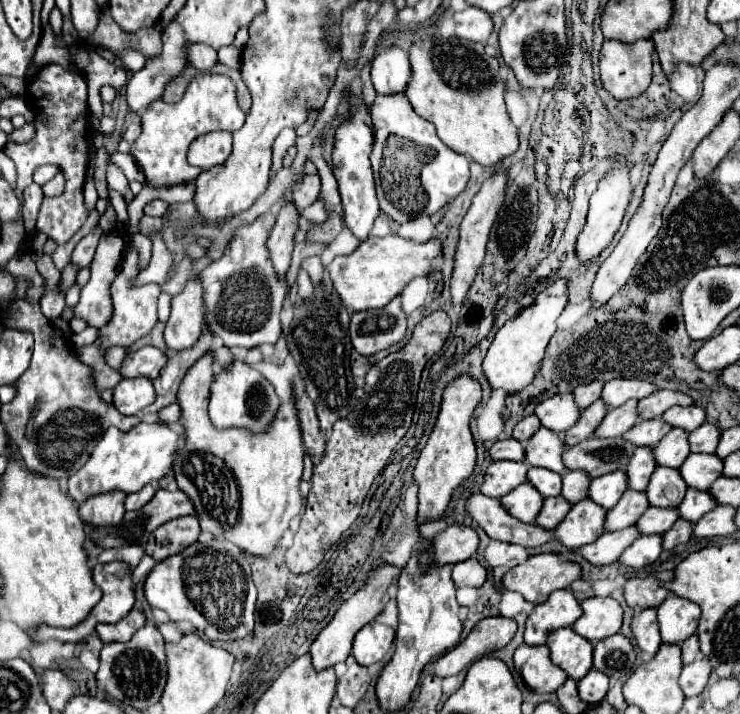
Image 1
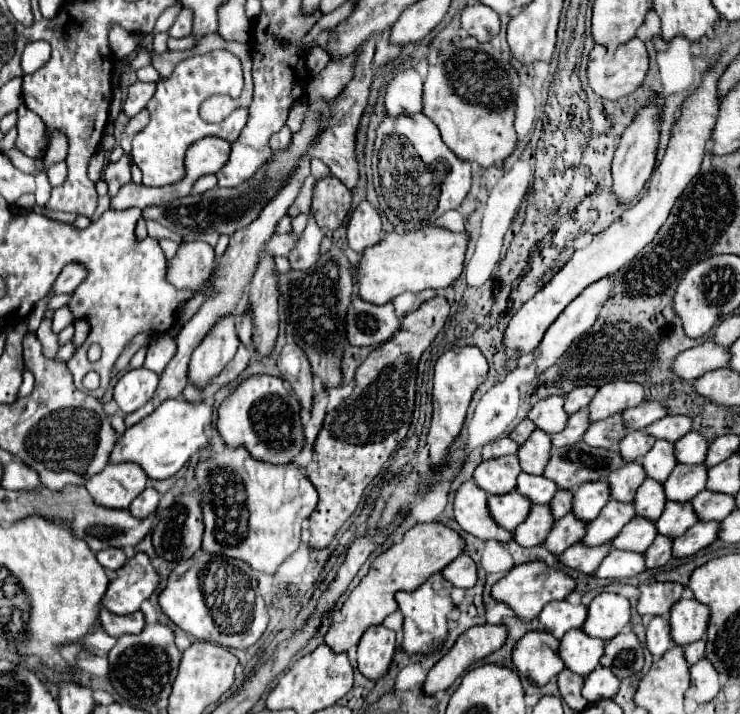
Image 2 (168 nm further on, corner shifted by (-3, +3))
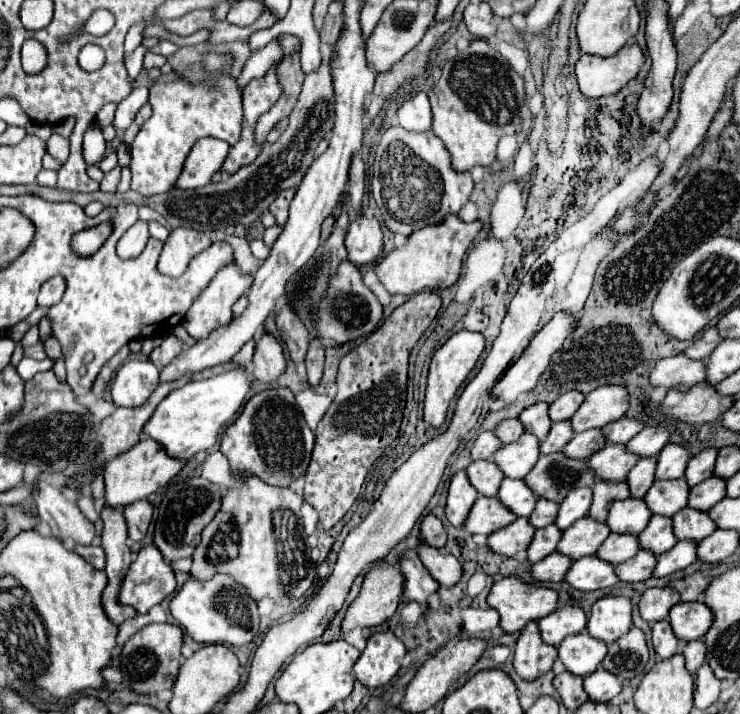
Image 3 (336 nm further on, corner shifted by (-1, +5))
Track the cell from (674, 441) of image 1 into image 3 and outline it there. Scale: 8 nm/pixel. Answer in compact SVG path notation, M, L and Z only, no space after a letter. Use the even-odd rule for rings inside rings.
M642 457L632 471L628 473L628 485L630 485L630 495L632 497L644 497L648 489L652 487L656 479L656 459L654 457Z

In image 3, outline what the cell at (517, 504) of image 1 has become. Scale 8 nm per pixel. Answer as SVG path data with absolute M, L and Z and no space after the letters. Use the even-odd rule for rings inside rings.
M478 497L466 519L464 529L470 533L490 535L500 527L508 527L514 519L516 515L508 511L508 507L500 505L498 497Z

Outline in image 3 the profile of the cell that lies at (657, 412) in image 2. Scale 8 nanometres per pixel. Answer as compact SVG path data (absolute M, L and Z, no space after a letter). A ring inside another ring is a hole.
M622 417L622 419L612 421L606 427L602 427L602 433L604 433L606 441L610 441L610 443L628 443L642 429L644 429L642 421L638 421L634 417Z

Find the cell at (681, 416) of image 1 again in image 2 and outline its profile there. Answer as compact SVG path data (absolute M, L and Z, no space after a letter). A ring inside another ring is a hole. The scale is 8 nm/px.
M666 415L646 427L646 433L654 439L666 439L670 443L676 443L680 437L684 437L692 429L692 419L684 415Z

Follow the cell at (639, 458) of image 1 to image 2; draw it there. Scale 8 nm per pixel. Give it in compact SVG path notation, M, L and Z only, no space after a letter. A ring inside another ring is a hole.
M638 461L626 463L618 471L612 471L608 475L608 485L610 485L610 499L620 501L620 503L630 503L634 499L634 491L642 485L646 479L642 465Z

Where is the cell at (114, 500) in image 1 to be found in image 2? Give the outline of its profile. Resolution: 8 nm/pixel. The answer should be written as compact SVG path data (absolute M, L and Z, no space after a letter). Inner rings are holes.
M108 463L102 473L94 475L86 483L88 493L94 497L98 505L104 507L128 507L146 487L148 487L148 479L142 467L138 467L138 463Z

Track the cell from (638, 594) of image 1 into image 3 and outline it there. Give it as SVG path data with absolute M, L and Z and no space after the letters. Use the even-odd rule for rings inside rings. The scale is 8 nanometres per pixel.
M654 587L654 589L646 589L640 595L640 615L644 621L654 623L654 621L662 621L670 607L676 605L680 601L680 593L672 587Z

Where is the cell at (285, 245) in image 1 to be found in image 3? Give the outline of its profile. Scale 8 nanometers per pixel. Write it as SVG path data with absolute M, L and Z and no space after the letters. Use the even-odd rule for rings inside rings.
M262 331L260 337L256 339L256 351L254 351L252 367L254 367L254 377L258 381L264 381L264 383L274 381L286 369L282 345L268 331Z

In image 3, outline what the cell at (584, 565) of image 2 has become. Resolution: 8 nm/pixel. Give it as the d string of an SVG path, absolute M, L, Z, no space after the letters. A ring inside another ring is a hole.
M554 551L548 557L544 557L542 561L532 565L532 575L536 581L564 581L572 563L574 561L568 555Z

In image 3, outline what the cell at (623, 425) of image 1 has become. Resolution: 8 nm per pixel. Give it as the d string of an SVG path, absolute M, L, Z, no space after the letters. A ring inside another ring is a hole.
M588 429L582 433L576 433L572 437L572 441L564 447L564 453L568 453L568 457L592 457L592 453L600 451L606 445L606 439L602 435L602 429Z

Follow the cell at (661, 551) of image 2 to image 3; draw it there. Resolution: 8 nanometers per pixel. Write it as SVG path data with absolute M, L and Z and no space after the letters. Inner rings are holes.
M640 549L640 553L636 553L632 559L618 565L618 577L624 583L644 581L644 579L652 577L656 561L658 561L658 557L654 553L650 553L648 549Z

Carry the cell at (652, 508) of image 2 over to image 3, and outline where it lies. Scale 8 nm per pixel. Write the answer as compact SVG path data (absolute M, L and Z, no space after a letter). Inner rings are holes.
M628 497L624 501L614 501L610 515L606 519L612 533L640 533L648 525L652 511L638 497Z

